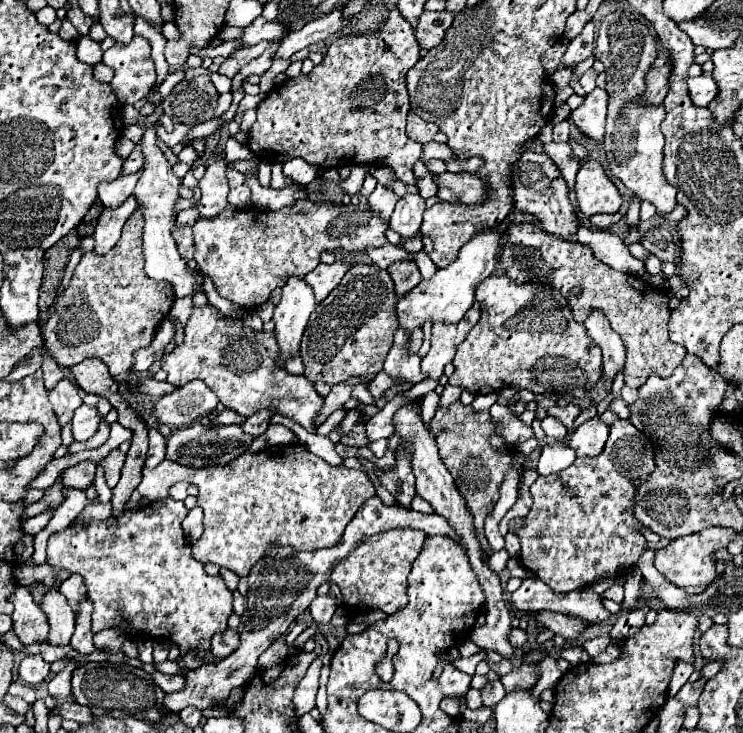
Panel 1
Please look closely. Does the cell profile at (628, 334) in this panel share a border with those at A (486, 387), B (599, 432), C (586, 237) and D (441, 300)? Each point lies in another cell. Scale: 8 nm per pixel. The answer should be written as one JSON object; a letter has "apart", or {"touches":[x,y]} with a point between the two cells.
{"A":{"touches":[551,287]},"B":"apart","C":{"touches":[605,263]},"D":{"touches":[500,248]}}

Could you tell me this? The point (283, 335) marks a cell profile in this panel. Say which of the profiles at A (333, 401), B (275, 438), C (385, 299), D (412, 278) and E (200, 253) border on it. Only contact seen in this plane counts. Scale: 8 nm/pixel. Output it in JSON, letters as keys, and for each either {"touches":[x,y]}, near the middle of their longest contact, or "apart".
{"A":"apart","B":"apart","C":{"touches":[305,328]},"D":"apart","E":{"touches":[289,277]}}

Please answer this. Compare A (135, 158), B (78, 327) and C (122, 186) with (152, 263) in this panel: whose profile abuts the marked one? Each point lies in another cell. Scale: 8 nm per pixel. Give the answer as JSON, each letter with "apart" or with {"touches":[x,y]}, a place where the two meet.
{"A":{"touches":[142,156]},"B":{"touches":[144,257]},"C":{"touches":[136,183]}}

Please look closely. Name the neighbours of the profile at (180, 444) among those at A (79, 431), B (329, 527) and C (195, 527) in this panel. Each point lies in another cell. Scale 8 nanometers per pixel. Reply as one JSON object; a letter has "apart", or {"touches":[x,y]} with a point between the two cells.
{"A":"apart","B":{"touches":[204,467]},"C":"apart"}

